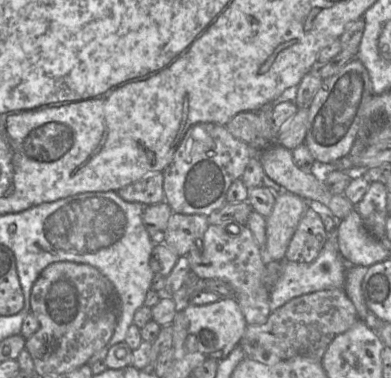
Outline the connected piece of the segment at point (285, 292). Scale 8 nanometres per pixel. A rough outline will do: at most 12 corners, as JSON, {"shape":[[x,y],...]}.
{"shape":[[340,219],[310,263],[284,259],[271,312],[317,291],[344,288]]}

